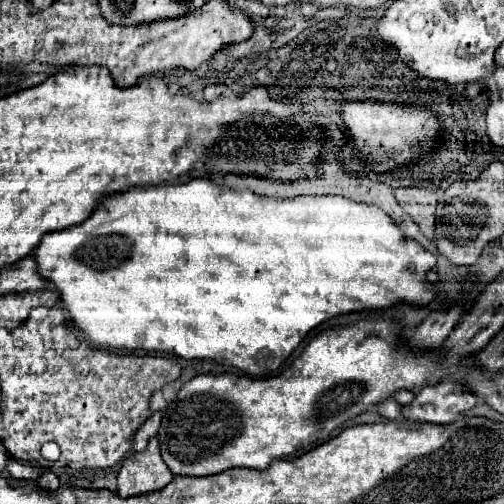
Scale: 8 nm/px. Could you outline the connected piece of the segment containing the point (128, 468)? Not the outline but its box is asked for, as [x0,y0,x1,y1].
[116,437,174,499]

